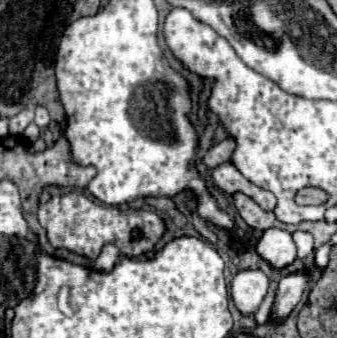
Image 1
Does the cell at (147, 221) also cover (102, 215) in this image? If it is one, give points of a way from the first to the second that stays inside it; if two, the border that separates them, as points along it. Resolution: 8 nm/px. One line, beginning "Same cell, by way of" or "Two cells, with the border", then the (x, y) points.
Same cell, by way of (137, 219)

